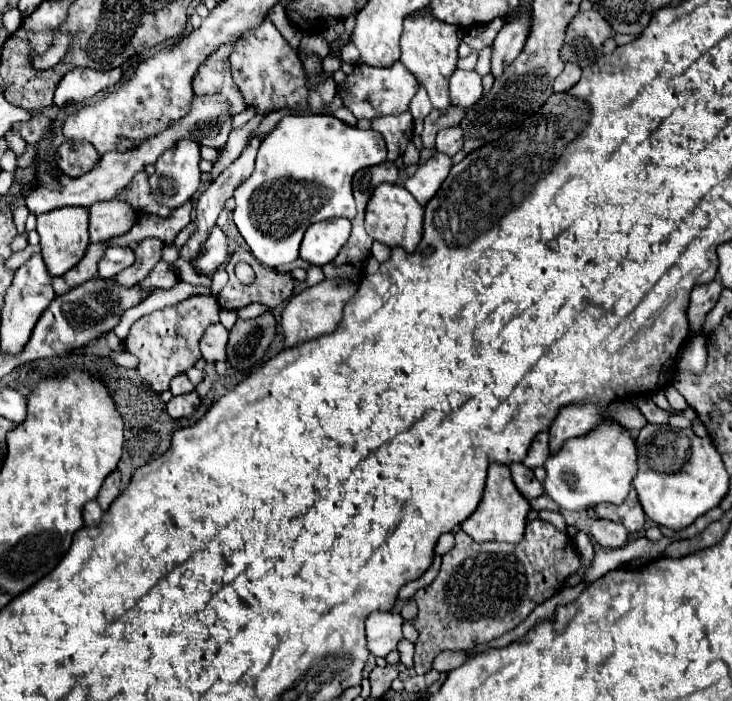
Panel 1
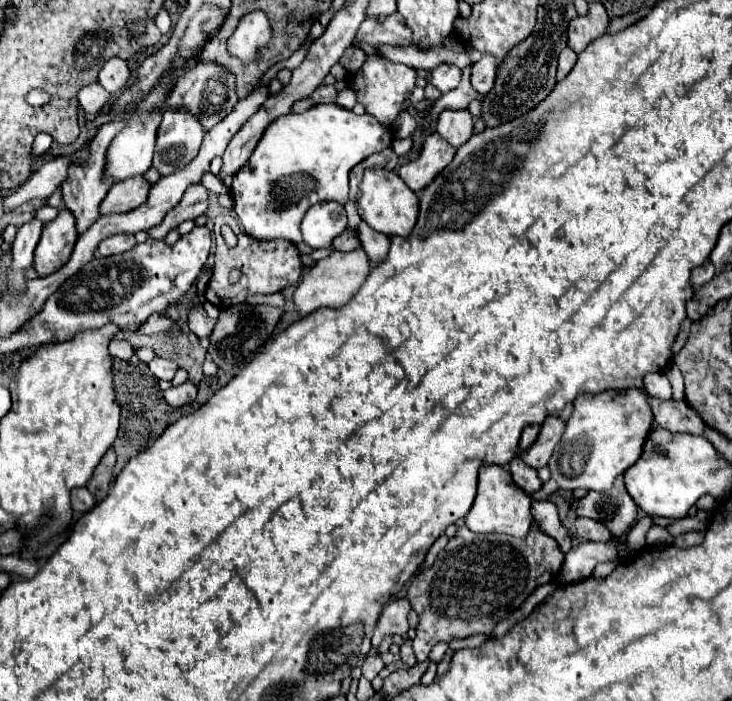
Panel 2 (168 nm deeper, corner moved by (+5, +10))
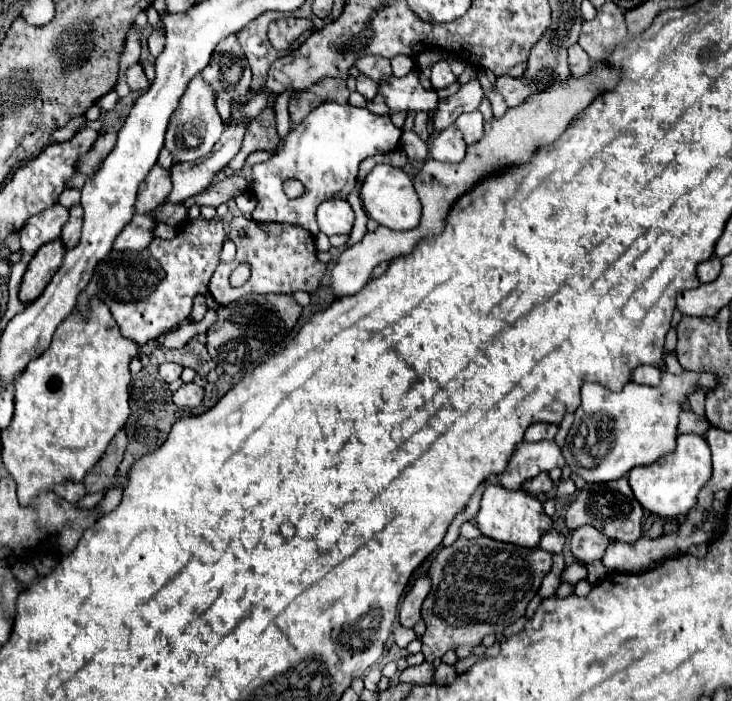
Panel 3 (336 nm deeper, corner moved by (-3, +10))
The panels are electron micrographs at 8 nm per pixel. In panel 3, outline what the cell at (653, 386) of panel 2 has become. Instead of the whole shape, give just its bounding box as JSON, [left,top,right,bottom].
[633,366,661,386]

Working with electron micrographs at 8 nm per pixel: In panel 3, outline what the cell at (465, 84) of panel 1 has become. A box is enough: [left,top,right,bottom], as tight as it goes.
[431,60,457,90]

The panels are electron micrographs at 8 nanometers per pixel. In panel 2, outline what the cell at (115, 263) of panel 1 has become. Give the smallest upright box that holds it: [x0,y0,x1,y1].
[97,234,137,256]

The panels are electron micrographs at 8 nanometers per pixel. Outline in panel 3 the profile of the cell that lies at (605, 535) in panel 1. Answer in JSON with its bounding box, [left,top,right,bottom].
[571,526,609,562]

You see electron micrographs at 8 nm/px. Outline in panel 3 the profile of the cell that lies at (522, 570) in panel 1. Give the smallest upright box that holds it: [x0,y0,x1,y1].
[421,536,553,662]

